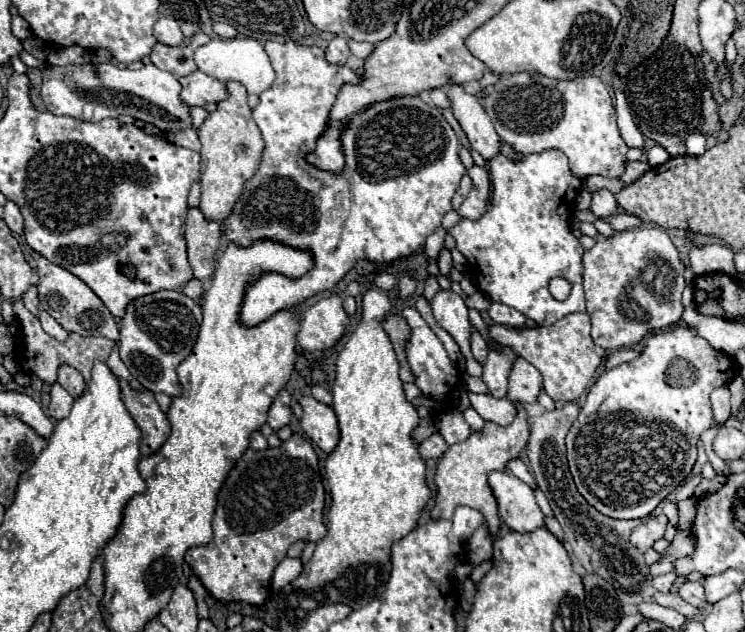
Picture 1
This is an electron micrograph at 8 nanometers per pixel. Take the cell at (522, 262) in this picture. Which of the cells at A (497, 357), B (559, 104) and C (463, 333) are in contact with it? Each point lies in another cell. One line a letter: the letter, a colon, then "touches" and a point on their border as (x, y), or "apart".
A: apart
B: touches (564, 154)
C: apart

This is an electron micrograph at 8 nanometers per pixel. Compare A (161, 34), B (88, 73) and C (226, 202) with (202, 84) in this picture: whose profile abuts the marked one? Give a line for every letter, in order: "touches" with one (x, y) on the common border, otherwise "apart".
A: apart
B: touches (179, 94)
C: touches (226, 95)

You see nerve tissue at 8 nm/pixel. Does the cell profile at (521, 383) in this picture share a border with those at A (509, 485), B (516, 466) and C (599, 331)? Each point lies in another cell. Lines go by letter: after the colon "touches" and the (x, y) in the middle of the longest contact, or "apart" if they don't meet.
A: apart
B: apart
C: apart

